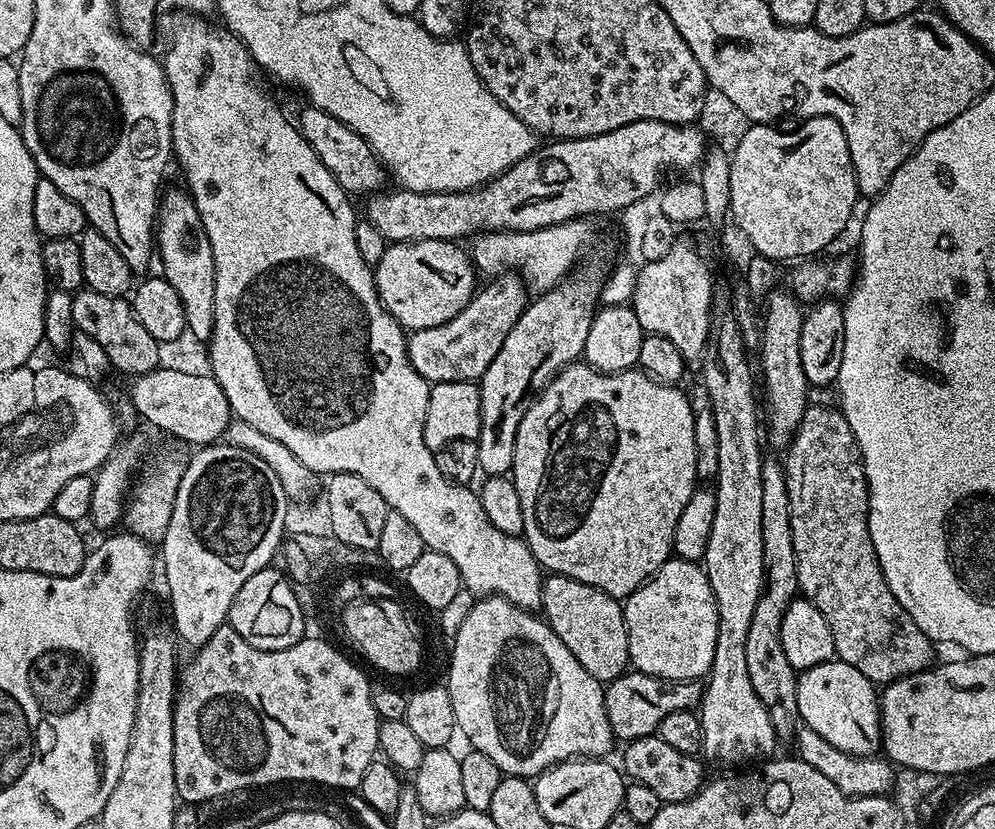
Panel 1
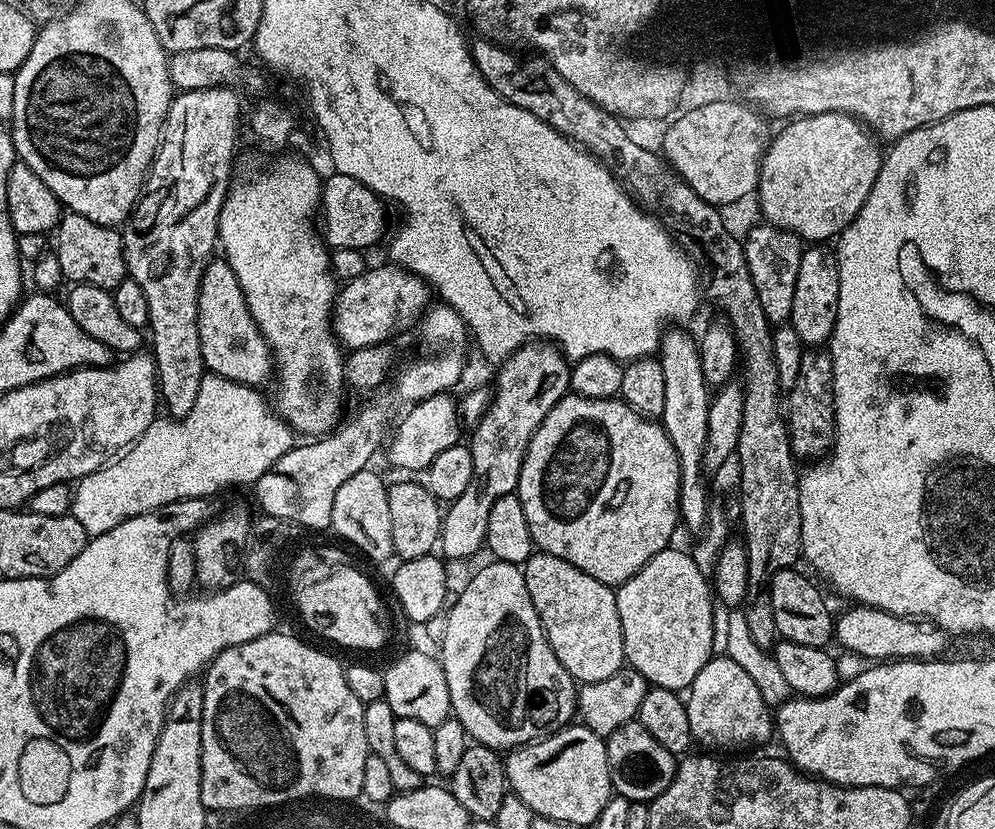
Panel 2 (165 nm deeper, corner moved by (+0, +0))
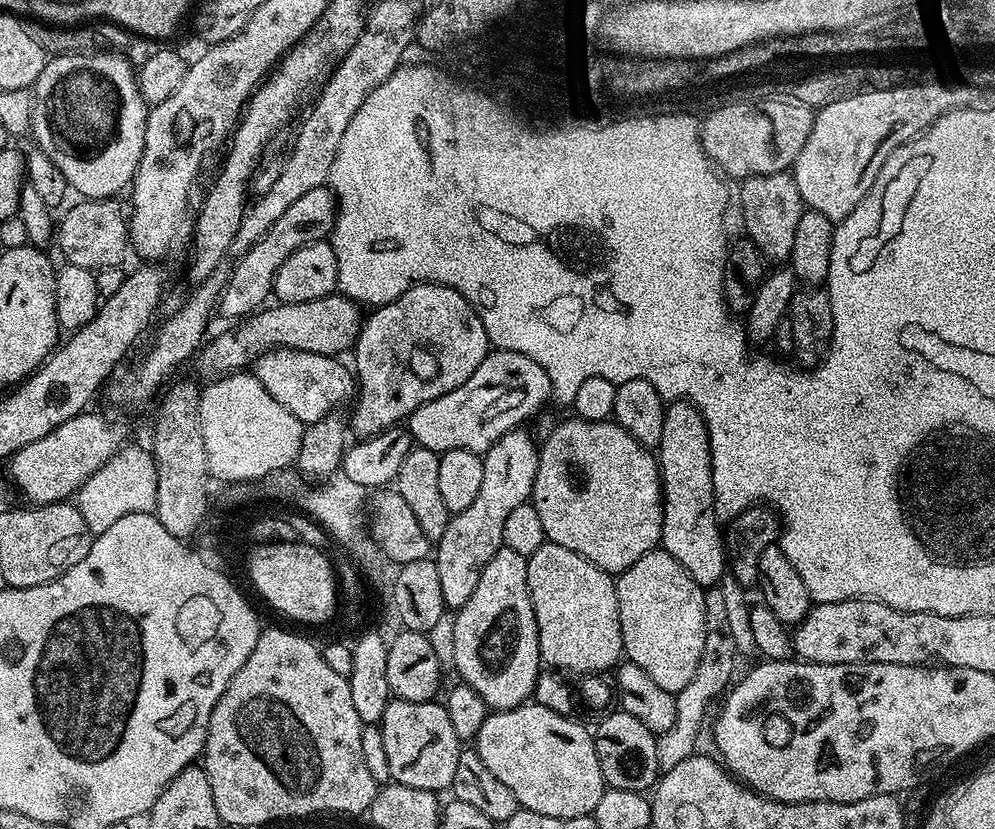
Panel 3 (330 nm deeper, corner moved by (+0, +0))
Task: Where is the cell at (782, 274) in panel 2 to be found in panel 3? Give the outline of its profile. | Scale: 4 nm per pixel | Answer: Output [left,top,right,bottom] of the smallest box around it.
[739,172,806,261]

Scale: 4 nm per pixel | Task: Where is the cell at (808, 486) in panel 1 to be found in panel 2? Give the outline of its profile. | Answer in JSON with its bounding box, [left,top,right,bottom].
[786,350,836,458]

